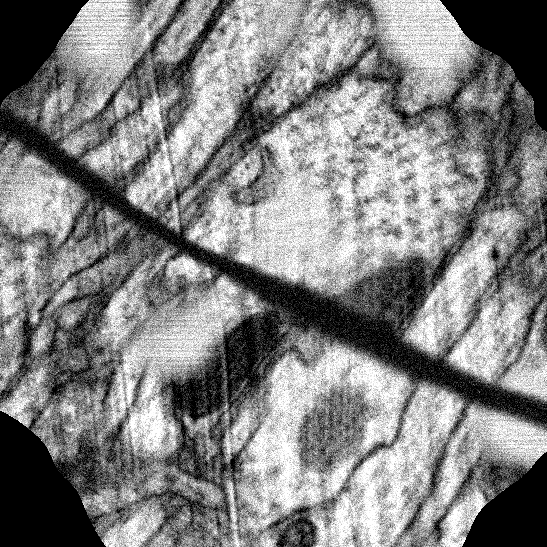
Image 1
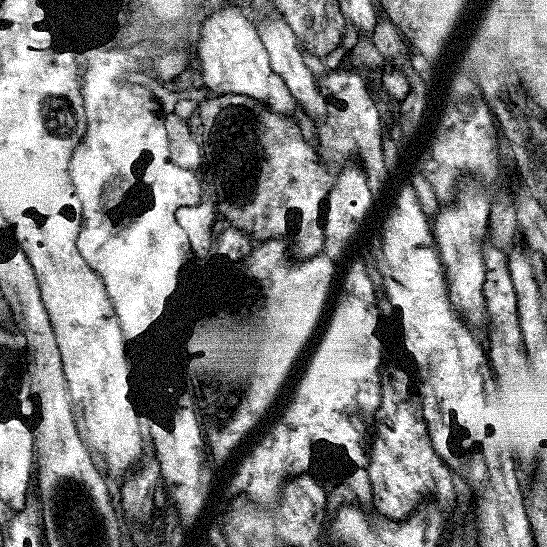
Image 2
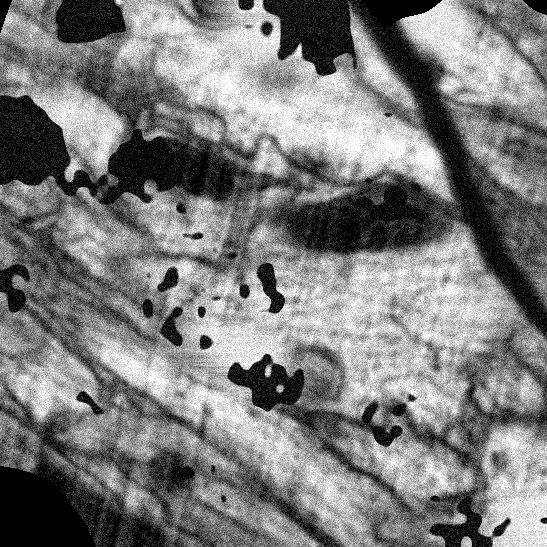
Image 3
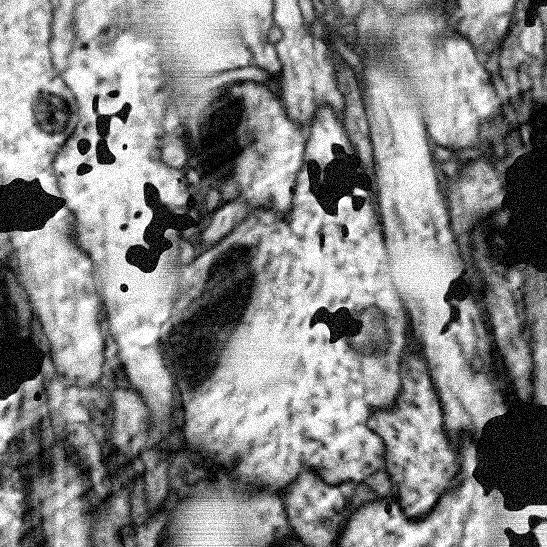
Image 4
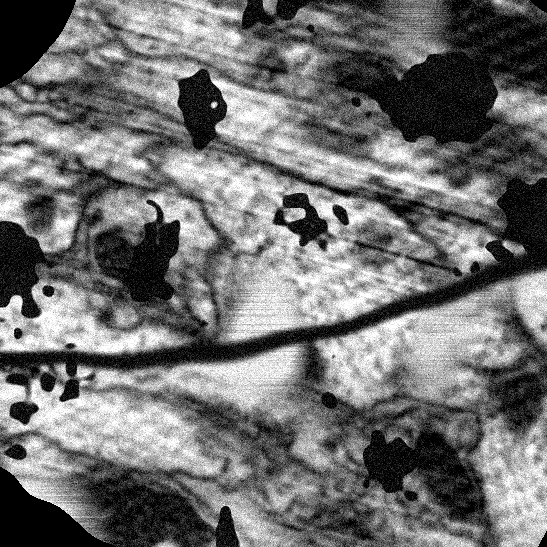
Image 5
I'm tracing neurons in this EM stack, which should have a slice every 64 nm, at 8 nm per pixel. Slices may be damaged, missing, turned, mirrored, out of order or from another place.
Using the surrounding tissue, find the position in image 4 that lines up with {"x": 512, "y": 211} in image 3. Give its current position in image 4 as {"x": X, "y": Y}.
{"x": 105, "y": 498}

